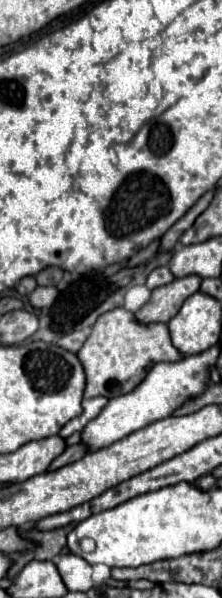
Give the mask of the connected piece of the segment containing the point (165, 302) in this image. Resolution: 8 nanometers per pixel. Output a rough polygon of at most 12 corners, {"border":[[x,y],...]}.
{"border":[[187,275],[151,291],[135,317],[169,323],[183,301],[197,293],[201,277]]}

